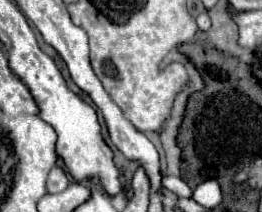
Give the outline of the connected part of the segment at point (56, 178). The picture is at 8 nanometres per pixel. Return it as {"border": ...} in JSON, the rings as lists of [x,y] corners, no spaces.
{"border":[[[55,166],[51,172],[49,172],[49,178],[47,178],[47,192],[53,194],[53,192],[61,192],[69,186],[69,176],[67,172],[61,168],[61,166]]]}

